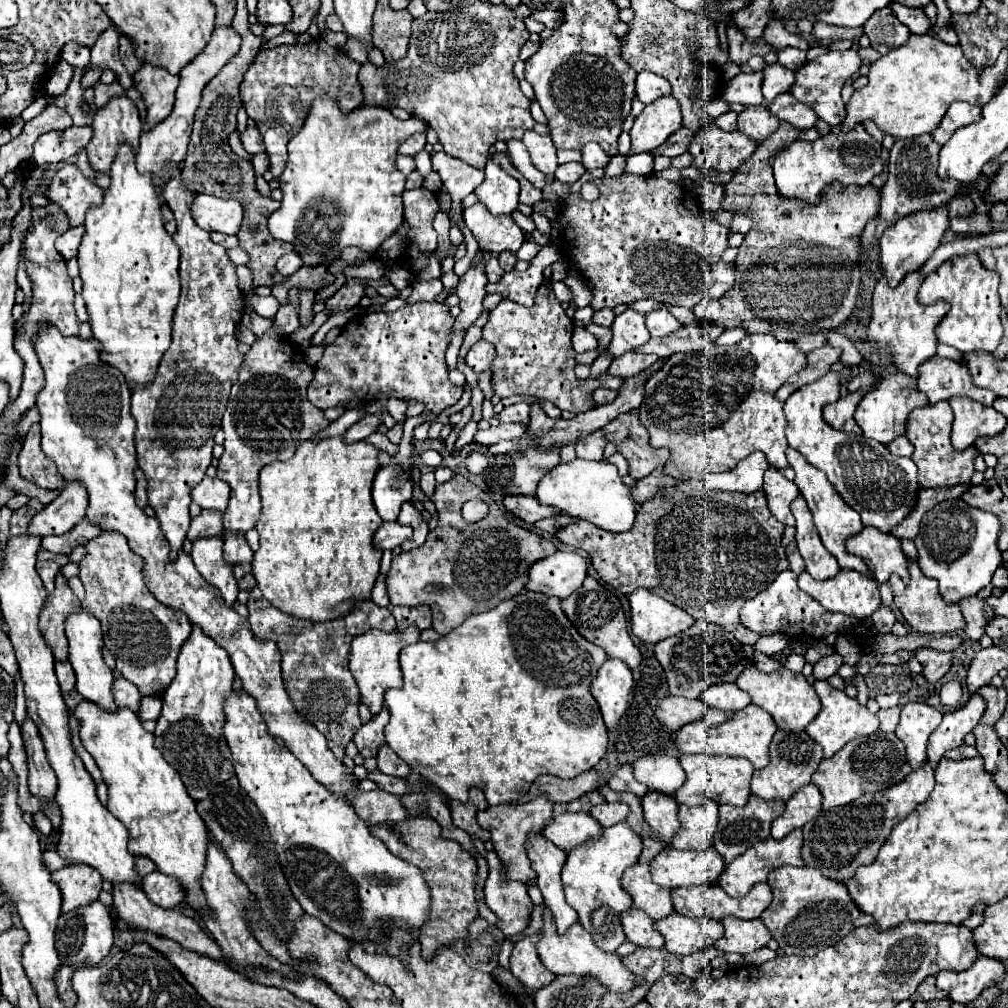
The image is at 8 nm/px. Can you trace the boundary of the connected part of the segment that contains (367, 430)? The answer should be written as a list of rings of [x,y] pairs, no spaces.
[[[367,415],[365,419],[361,419],[359,423],[351,425],[351,427],[343,433],[343,441],[347,441],[347,443],[349,443],[349,439],[351,439],[351,443],[353,443],[353,441],[361,441],[361,439],[369,437],[369,435],[375,431],[377,425],[381,425],[379,415]]]

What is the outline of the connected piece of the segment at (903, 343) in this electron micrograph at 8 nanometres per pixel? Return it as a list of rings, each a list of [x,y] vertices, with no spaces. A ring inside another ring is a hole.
[[[919,271],[907,275],[907,279],[903,279],[903,283],[895,289],[887,287],[887,283],[879,279],[873,293],[873,315],[871,315],[871,323],[867,331],[869,341],[877,347],[879,345],[889,347],[893,365],[911,377],[917,377],[917,367],[937,353],[935,327],[939,325],[943,315],[947,315],[947,303],[943,301],[935,305],[927,305],[927,307],[917,303],[917,291],[921,287],[921,281],[923,277]]]

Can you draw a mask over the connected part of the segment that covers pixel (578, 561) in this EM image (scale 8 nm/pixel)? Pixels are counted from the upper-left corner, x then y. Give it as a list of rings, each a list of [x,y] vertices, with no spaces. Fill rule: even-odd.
[[[557,551],[545,559],[539,559],[529,569],[527,591],[543,593],[547,597],[565,599],[577,591],[587,577],[587,561],[575,551]]]

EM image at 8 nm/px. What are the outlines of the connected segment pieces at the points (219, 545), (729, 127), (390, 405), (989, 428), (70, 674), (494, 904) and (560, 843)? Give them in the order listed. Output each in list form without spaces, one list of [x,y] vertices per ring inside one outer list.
[[[205,537],[193,541],[193,563],[203,579],[215,585],[225,603],[233,605],[239,593],[237,579],[233,575],[233,565],[223,559],[223,539],[221,537]]]
[[[729,111],[729,113],[721,115],[721,117],[717,117],[715,123],[717,123],[723,131],[735,131],[735,129],[737,129],[737,113]]]
[[[389,398],[386,407],[389,414],[394,418],[396,423],[404,423],[404,421],[406,420],[404,414],[407,410],[406,401]]]
[[[951,397],[951,409],[955,413],[951,441],[955,449],[967,449],[981,435],[997,435],[1007,425],[1007,417],[993,407],[985,407],[967,397]]]
[[[57,661],[57,663],[55,663],[55,671],[57,671],[59,685],[61,685],[61,691],[63,691],[63,693],[75,689],[75,672],[71,663],[67,663],[67,661]]]
[[[493,851],[487,853],[489,877],[485,883],[485,903],[499,917],[497,927],[509,937],[521,933],[533,913],[533,903],[527,895],[527,887],[523,883],[507,881],[501,861]]]
[[[561,813],[543,829],[543,837],[563,851],[571,851],[601,835],[603,827],[589,813]]]

